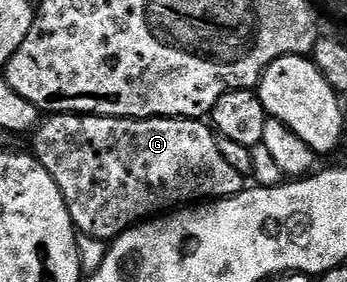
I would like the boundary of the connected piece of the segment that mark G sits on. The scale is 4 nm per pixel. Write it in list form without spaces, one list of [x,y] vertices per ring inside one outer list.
[[[54,114],[39,123],[32,139],[32,155],[52,174],[75,229],[105,242],[117,240],[127,228],[143,220],[199,202],[224,200],[244,188],[242,175],[232,170],[220,154],[213,127],[198,118],[153,116],[151,120],[129,120],[123,116]]]

